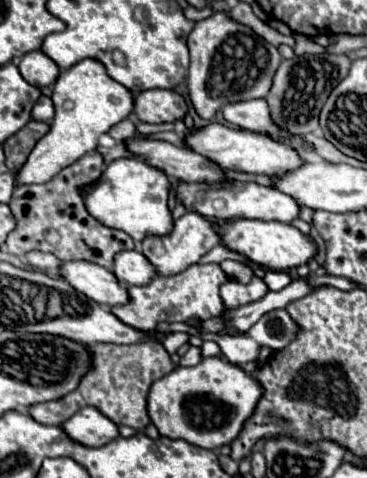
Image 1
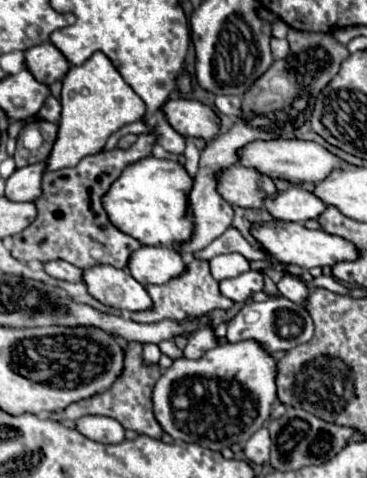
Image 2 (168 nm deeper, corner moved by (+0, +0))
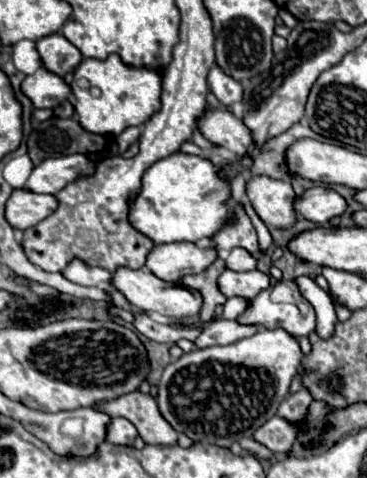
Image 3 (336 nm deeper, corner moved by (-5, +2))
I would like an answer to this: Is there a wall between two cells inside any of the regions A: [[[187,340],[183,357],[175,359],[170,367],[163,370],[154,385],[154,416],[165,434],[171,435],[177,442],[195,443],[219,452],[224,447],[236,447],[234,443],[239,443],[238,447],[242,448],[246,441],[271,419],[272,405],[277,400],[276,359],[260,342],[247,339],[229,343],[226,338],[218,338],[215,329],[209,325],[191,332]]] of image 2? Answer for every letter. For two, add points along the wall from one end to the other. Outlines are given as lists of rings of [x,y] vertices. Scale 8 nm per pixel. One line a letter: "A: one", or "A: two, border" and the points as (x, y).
A: two, border (226, 342), (222, 341), (197, 358), (183, 356)

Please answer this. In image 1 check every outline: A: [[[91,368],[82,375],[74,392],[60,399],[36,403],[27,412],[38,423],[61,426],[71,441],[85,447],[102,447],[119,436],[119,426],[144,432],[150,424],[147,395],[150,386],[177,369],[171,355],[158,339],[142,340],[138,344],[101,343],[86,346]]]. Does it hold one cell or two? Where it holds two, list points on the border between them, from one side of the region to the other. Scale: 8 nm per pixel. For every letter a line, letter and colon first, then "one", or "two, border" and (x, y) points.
A: two, border (60, 425), (80, 408), (93, 406), (118, 426)

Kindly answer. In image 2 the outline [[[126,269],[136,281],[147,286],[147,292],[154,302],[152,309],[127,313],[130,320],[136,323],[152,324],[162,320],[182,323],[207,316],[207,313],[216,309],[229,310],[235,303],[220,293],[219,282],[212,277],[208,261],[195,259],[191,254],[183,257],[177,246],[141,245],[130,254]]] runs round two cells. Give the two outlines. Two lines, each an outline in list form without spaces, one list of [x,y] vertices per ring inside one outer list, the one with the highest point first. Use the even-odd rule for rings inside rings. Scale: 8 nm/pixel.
[[[143,246],[130,254],[126,268],[144,286],[161,285],[186,273],[185,257],[177,246]]]
[[[187,254],[185,263],[187,270],[183,275],[170,279],[161,285],[150,284],[147,286],[147,292],[154,302],[154,308],[127,313],[130,320],[143,324],[158,323],[162,320],[182,323],[197,317],[207,316],[207,313],[216,309],[229,310],[234,306],[235,302],[223,297],[220,293],[219,282],[212,277],[211,265],[208,261],[195,259],[193,255]]]

